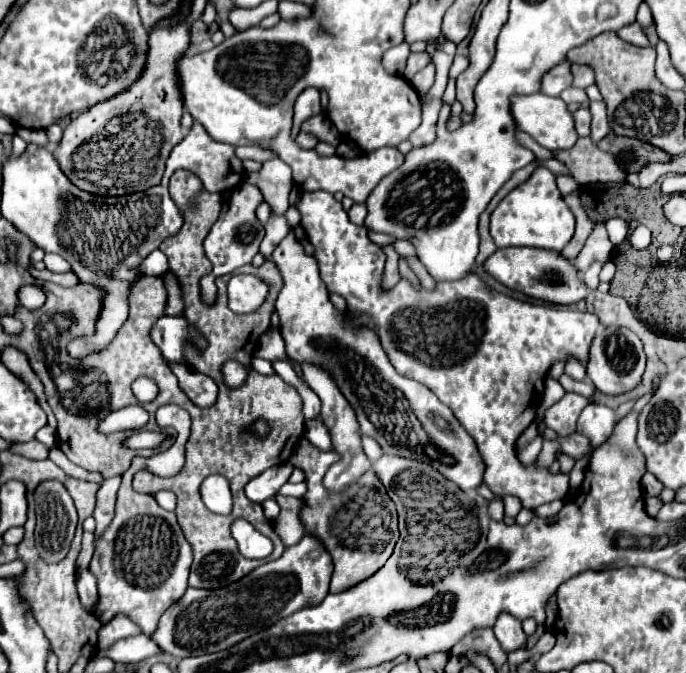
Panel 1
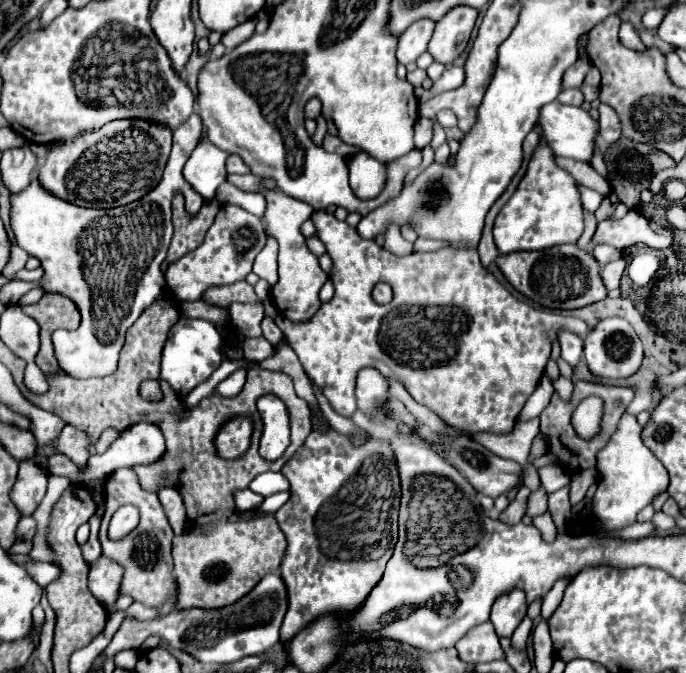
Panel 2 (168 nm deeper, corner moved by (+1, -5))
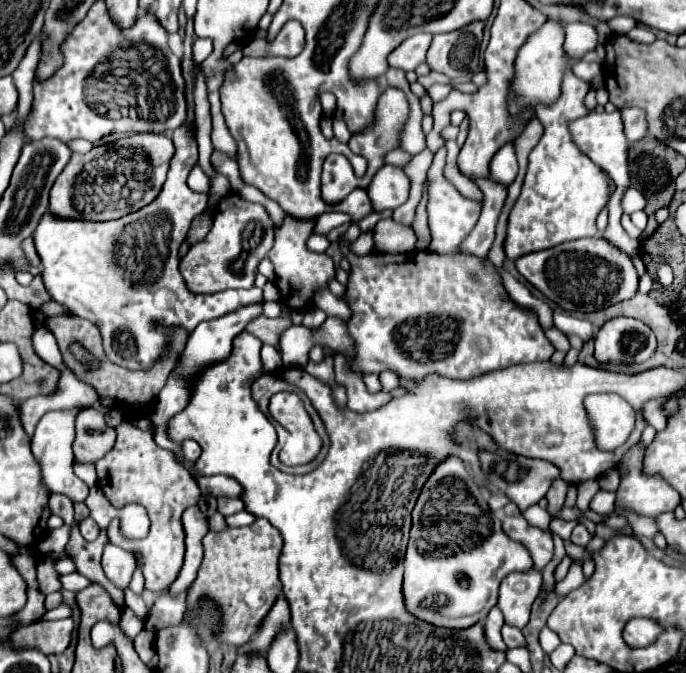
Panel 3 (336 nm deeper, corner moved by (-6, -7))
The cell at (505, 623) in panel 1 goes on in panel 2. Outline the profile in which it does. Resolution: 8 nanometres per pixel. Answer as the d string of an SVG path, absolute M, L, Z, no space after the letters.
M512 589L504 597L498 597L492 605L492 625L498 633L498 637L512 637L514 629L520 625L520 621L526 615L526 601L524 591Z

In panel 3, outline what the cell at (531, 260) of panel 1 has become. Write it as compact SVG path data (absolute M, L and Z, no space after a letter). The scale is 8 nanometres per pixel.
M603 237L575 239L557 247L523 255L515 261L517 271L547 299L565 311L599 311L631 299L639 287L633 259Z

